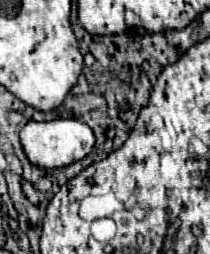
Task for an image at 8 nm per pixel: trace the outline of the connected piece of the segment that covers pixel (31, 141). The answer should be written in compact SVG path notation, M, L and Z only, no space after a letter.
M56 119L56 121L44 121L44 123L28 121L26 127L20 131L20 141L32 165L42 169L58 169L84 159L94 147L94 133L86 123L78 119Z

